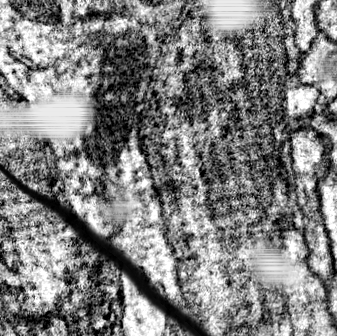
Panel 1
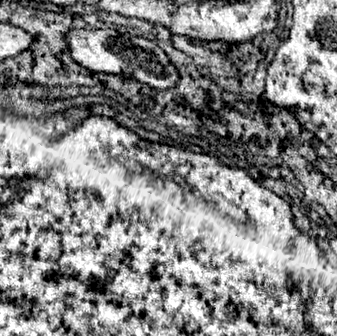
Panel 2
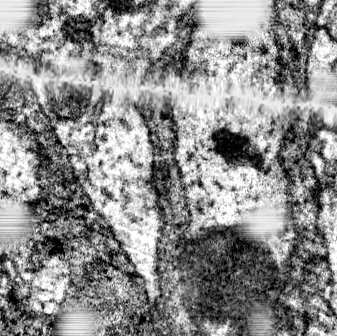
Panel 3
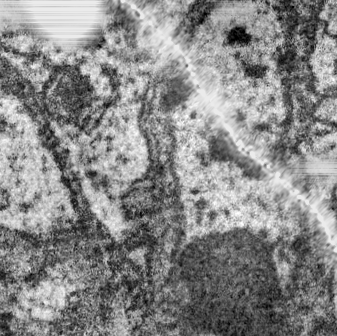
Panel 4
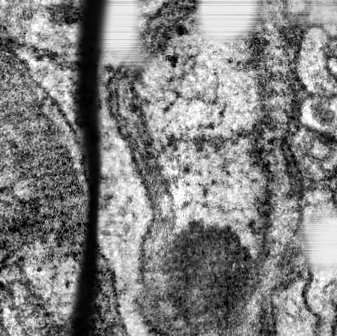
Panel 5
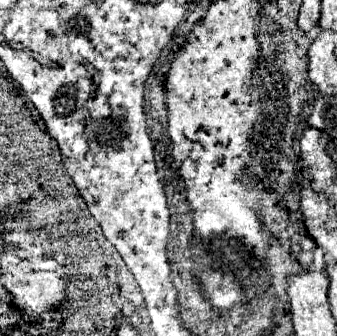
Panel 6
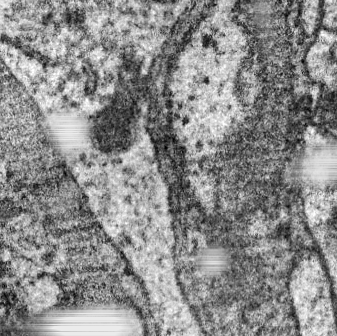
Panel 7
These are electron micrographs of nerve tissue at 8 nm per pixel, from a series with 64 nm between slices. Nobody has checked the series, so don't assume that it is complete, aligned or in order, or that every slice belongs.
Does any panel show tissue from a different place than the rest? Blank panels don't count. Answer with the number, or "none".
2

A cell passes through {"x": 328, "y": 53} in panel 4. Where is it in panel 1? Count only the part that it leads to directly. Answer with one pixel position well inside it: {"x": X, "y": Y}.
{"x": 313, "y": 72}

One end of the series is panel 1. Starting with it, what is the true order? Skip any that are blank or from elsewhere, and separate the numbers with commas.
1, 7, 6, 5, 3, 4

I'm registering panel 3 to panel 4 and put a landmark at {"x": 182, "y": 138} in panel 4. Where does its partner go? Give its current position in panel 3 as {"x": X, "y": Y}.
{"x": 182, "y": 132}

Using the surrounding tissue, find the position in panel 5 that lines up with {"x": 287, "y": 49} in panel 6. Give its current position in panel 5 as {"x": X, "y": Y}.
{"x": 272, "y": 47}

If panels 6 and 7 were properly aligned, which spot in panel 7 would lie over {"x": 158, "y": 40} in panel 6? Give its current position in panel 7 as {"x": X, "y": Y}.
{"x": 158, "y": 40}

